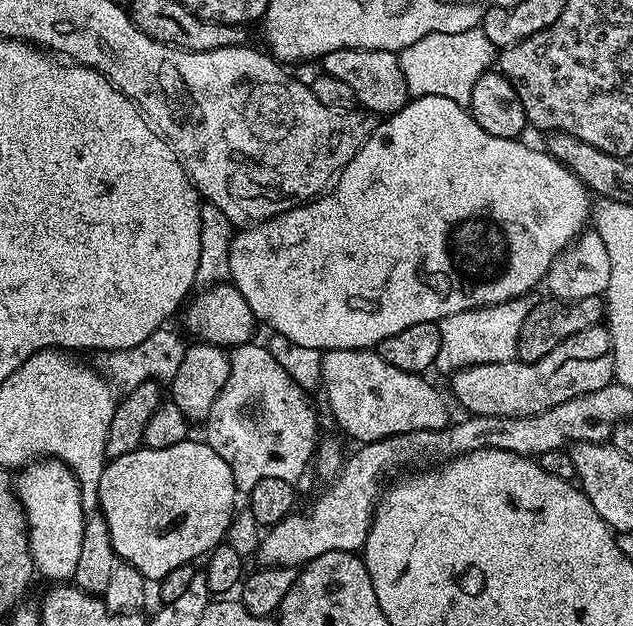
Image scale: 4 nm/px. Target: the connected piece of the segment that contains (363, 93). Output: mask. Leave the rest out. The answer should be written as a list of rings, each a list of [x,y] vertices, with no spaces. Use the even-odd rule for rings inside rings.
[[[335,49],[319,61],[324,74],[339,77],[355,93],[358,104],[377,117],[388,117],[403,109],[411,96],[403,77],[401,60],[396,51],[368,51],[367,49]]]

